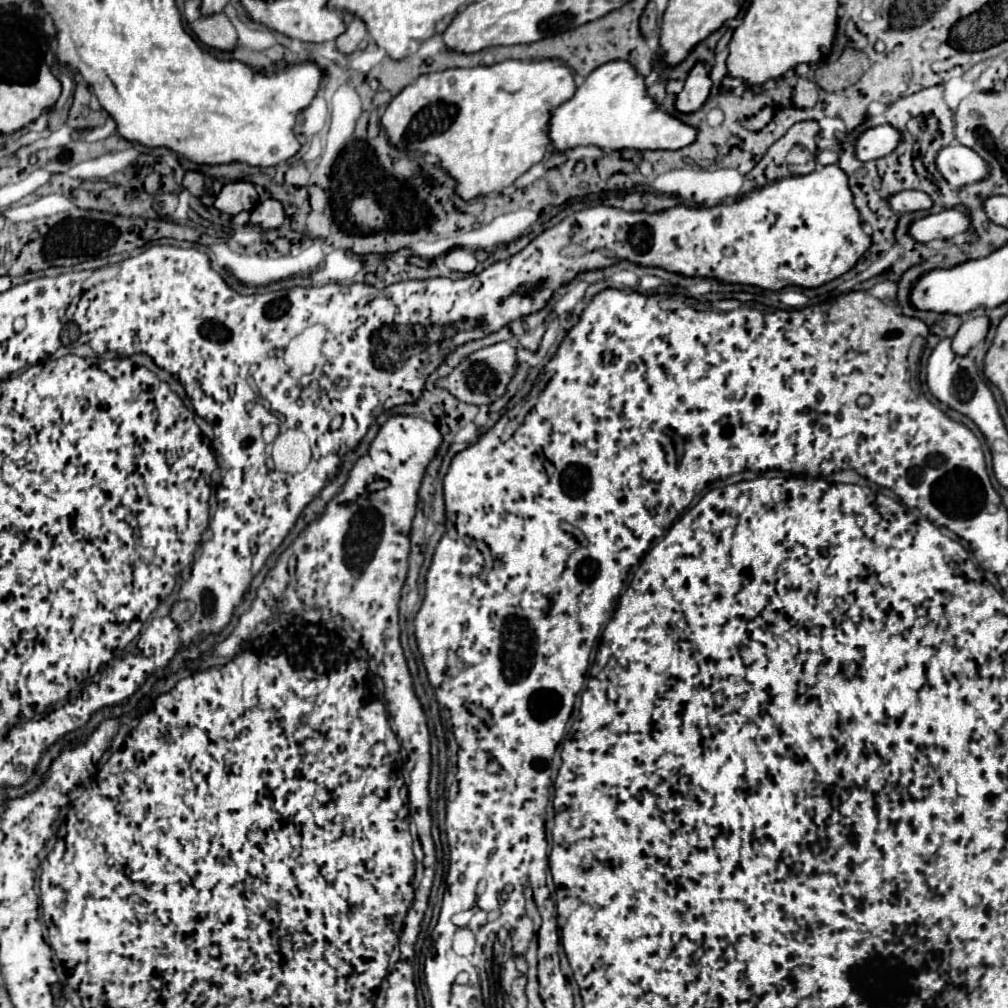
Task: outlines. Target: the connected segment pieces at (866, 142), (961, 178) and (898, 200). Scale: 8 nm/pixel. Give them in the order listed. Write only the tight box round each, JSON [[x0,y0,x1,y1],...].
[[855,124,903,160],[937,144,989,188],[889,190,933,214]]

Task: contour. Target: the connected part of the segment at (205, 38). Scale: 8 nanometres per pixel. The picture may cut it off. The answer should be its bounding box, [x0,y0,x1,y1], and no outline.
[191,14,237,52]

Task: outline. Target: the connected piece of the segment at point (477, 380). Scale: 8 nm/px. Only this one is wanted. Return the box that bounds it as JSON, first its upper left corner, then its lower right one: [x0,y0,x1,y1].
[447,342,519,404]

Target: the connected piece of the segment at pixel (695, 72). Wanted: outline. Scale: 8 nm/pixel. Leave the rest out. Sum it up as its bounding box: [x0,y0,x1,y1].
[675,64,711,114]

